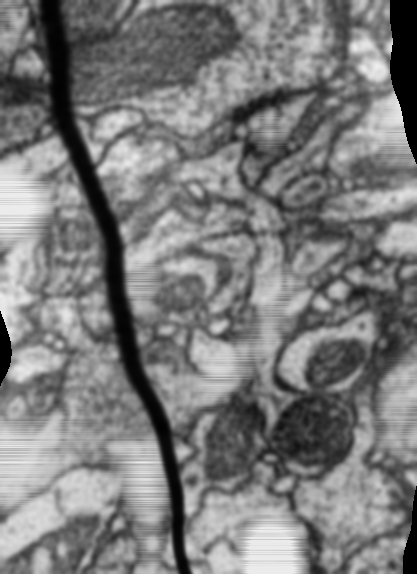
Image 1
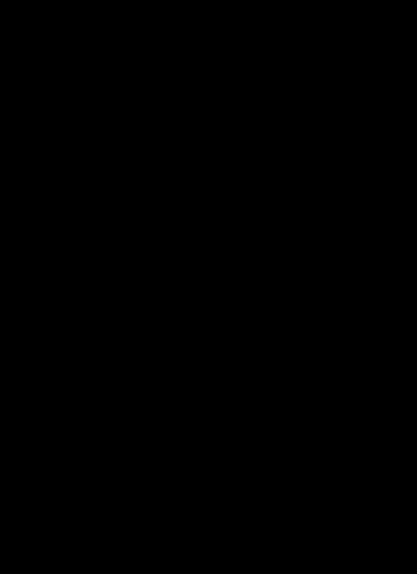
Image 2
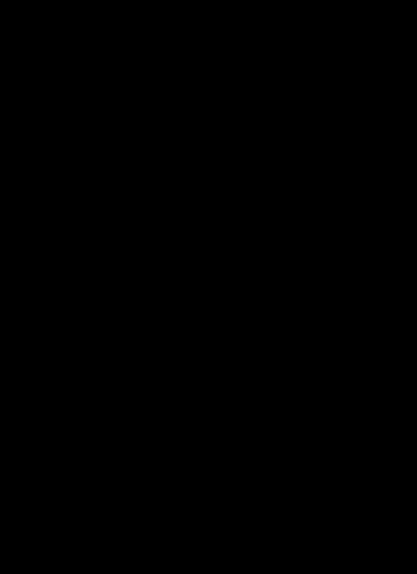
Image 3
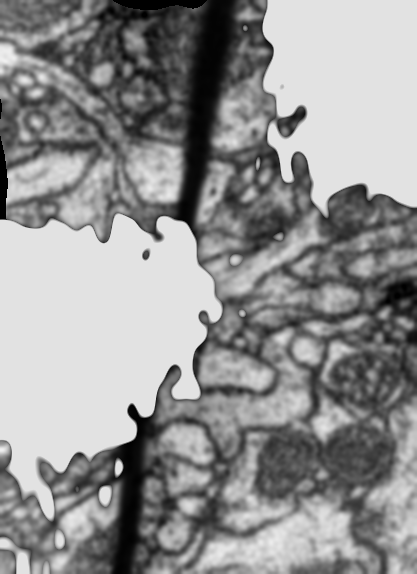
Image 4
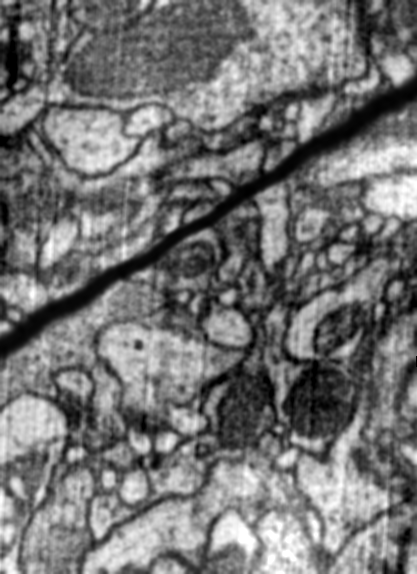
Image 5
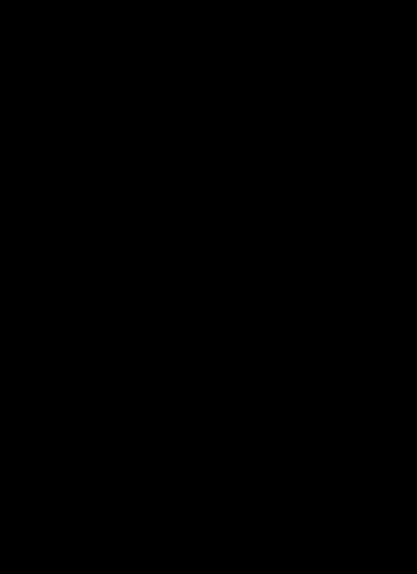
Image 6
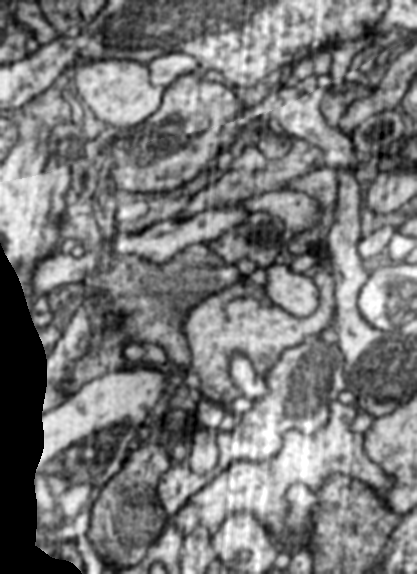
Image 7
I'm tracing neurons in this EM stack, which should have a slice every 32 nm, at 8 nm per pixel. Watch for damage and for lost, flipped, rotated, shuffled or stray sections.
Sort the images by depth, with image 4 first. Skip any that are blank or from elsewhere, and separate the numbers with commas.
4, 7, 1, 5

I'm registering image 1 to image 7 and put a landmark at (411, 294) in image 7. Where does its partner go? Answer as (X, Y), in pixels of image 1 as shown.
(335, 355)

